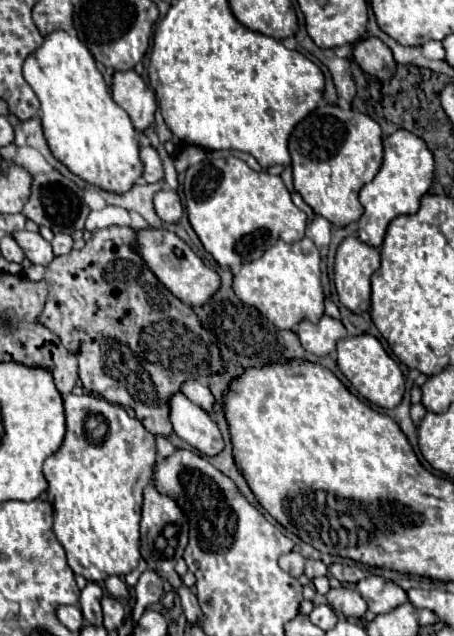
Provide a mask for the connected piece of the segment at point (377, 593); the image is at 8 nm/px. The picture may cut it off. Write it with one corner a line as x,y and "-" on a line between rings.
378,575
360,579
354,587
368,603
368,609
376,615
392,611
394,607
398,607
398,603
408,601
408,595
400,585
396,585
394,581
388,581
384,577
378,577

